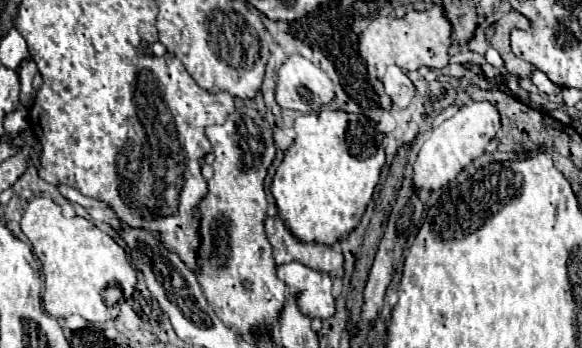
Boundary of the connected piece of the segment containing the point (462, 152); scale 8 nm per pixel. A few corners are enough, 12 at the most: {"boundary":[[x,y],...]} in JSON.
{"boundary":[[469,102],[439,124],[411,184],[439,190],[481,156],[501,128],[497,108]]}

